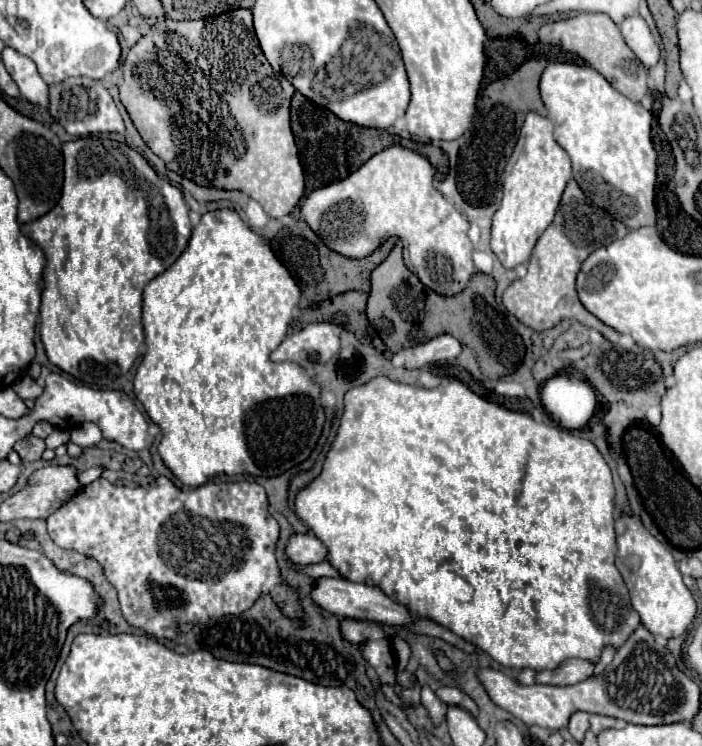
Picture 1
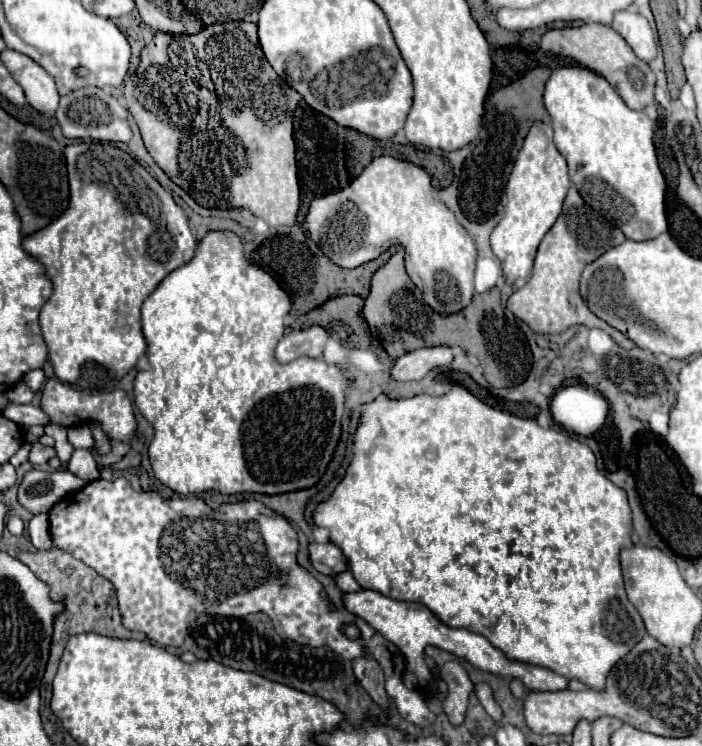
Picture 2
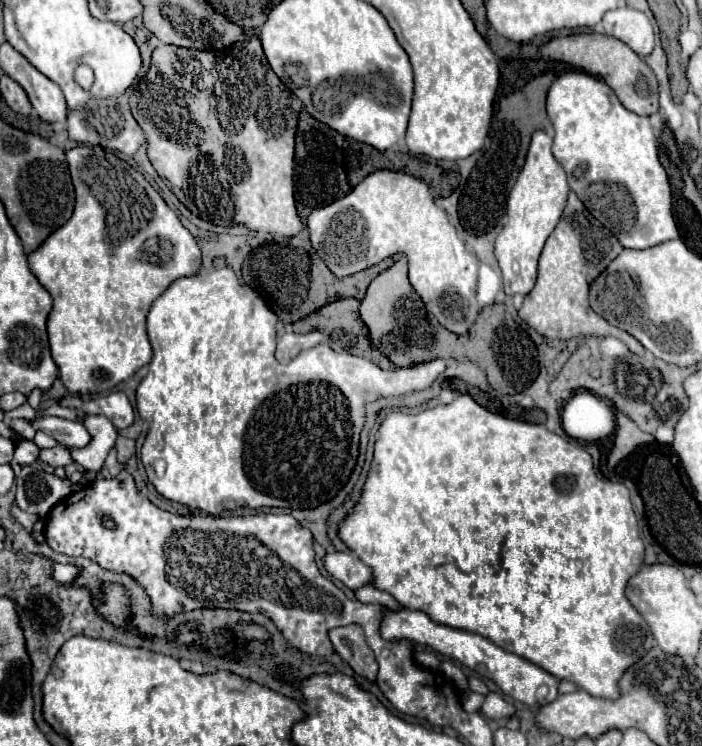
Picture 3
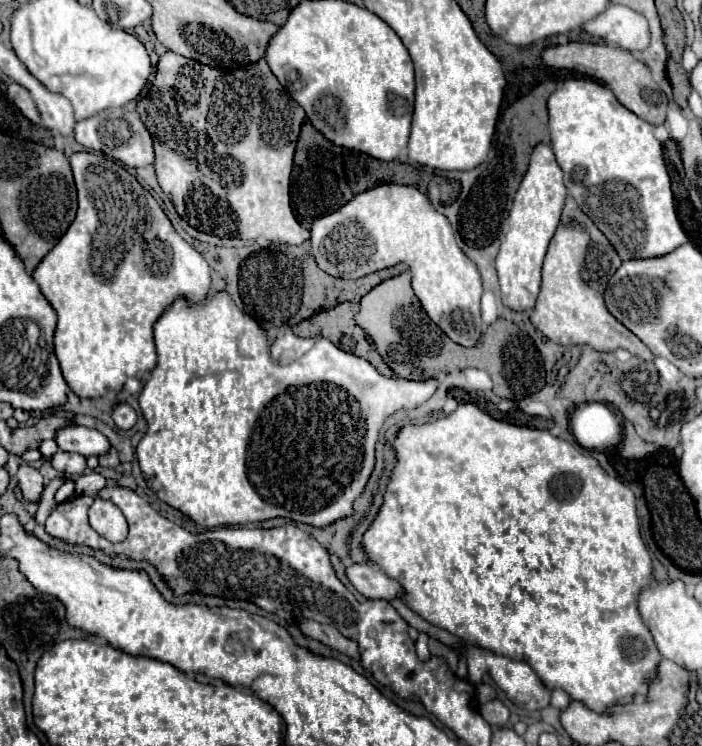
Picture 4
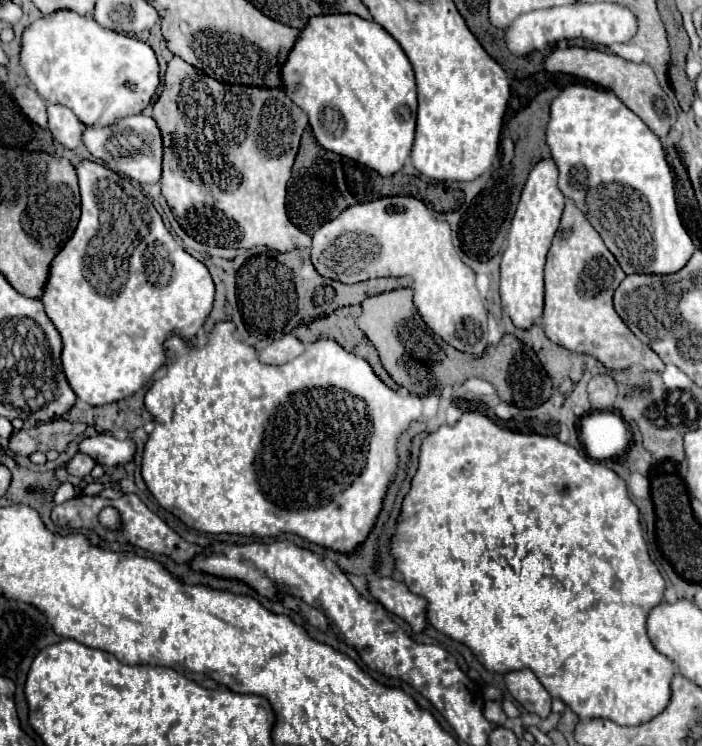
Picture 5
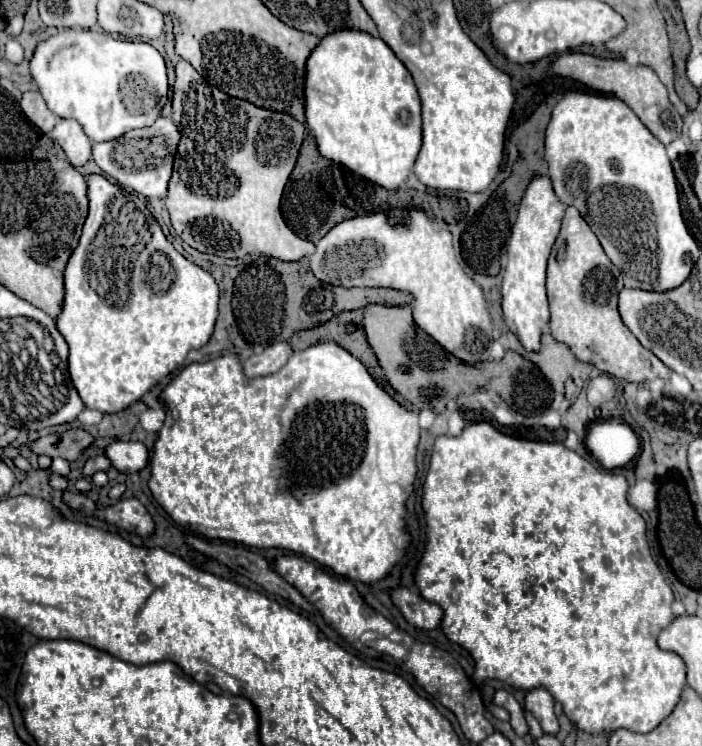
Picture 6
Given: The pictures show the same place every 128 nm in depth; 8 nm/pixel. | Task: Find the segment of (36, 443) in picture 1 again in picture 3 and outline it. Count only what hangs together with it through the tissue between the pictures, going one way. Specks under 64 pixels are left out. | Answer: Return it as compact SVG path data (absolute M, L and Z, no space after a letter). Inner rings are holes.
M54 446L54 448L46 448L46 450L40 450L40 460L50 464L52 468L56 466L66 466L72 462L70 458L70 452L64 448L64 446Z

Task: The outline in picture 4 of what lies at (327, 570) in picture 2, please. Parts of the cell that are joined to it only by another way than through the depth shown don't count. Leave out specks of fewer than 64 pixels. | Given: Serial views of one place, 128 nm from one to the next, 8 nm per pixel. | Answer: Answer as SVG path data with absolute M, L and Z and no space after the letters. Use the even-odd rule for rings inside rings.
M356 562L352 566L346 566L346 576L352 582L352 586L366 598L392 600L402 594L400 584L388 578L380 568L376 568L370 562Z

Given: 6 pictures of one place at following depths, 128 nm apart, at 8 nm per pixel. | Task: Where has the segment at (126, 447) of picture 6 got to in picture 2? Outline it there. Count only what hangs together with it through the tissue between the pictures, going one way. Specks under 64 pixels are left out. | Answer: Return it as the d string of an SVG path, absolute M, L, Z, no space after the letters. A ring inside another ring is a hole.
M8 402L6 408L2 410L2 416L20 424L22 428L40 424L46 426L48 424L48 416L44 416L44 412L32 404L16 404L16 402ZM88 426L68 428L68 440L74 448L92 448L94 446L94 436Z

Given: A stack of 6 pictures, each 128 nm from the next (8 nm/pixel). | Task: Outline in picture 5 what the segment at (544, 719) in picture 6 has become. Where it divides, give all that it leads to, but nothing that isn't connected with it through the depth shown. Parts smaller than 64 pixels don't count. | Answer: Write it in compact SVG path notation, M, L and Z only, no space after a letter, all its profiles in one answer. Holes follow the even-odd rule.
M522 668L522 670L512 670L504 674L504 684L508 692L532 714L538 716L548 716L550 714L550 702L552 696L546 692L546 688L538 682L532 670Z

